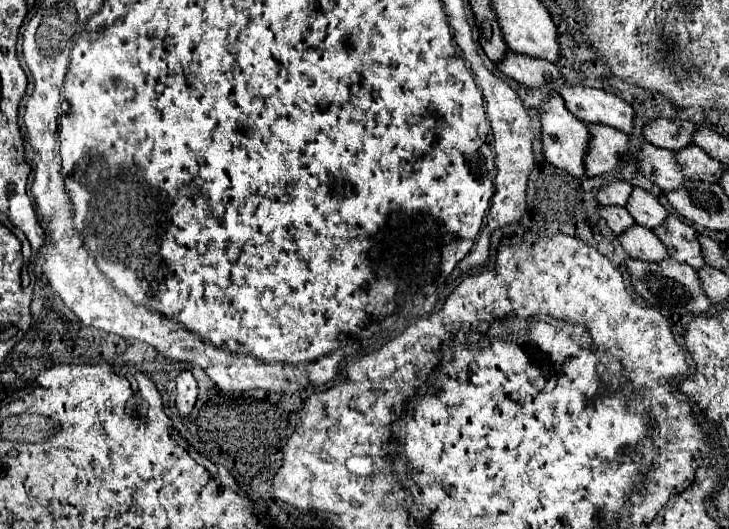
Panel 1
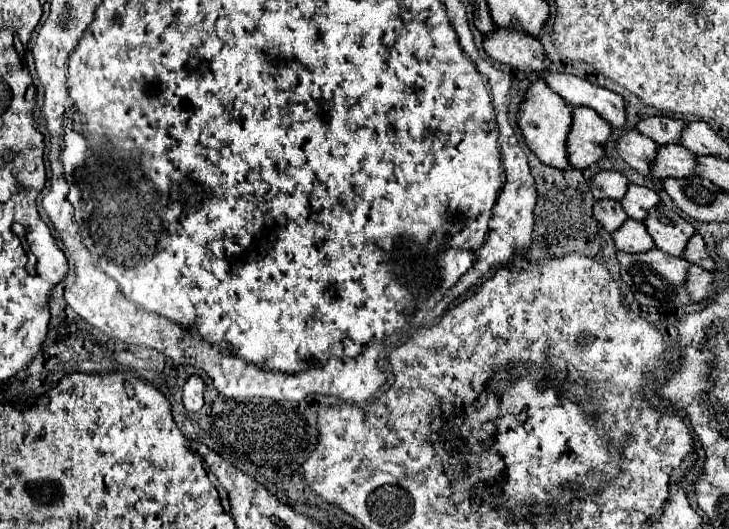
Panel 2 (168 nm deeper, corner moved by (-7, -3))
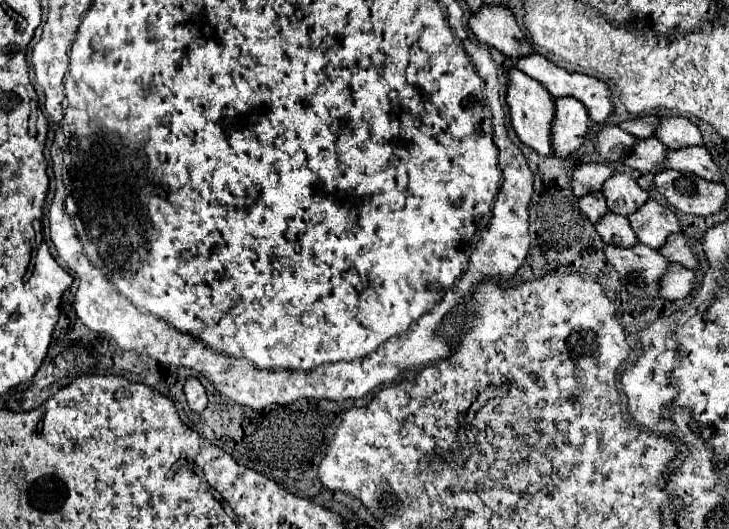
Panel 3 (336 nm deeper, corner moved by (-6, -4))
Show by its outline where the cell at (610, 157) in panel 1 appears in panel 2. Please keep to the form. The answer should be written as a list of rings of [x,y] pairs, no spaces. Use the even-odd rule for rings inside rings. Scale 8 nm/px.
[[[574,107],[572,119],[574,121],[568,135],[570,165],[576,169],[588,169],[606,155],[604,145],[612,135],[612,127],[586,107]]]

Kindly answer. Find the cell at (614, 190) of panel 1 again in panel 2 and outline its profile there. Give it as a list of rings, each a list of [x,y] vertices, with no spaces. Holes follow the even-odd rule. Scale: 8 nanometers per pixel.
[[[602,171],[594,175],[594,179],[590,181],[590,189],[594,199],[622,201],[622,197],[628,191],[628,179],[618,171]]]

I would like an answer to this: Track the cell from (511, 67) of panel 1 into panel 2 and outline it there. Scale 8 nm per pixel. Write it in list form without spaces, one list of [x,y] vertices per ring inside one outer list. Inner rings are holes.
[[[496,29],[490,37],[484,37],[484,51],[494,61],[510,65],[522,73],[544,73],[552,65],[540,41],[522,31]]]

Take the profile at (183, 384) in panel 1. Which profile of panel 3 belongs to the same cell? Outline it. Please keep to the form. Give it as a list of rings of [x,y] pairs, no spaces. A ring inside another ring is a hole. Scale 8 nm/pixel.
[[[189,378],[185,382],[185,396],[187,396],[187,404],[193,412],[201,414],[207,408],[207,392],[197,378]]]

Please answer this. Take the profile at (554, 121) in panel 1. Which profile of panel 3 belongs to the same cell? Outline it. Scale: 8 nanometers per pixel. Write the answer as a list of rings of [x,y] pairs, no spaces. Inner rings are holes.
[[[509,68],[509,84],[507,84],[507,104],[509,104],[509,114],[511,114],[511,124],[519,136],[519,140],[533,148],[535,152],[543,156],[551,156],[551,120],[553,120],[553,98],[545,90],[543,84],[537,80],[529,78],[517,68]]]

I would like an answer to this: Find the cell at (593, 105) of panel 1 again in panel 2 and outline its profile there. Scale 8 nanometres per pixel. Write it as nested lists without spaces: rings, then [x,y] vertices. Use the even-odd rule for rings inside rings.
[[[544,73],[544,81],[552,91],[556,91],[572,107],[590,107],[612,127],[622,129],[626,123],[624,101],[618,93],[604,87],[592,85],[586,79],[568,73]]]

